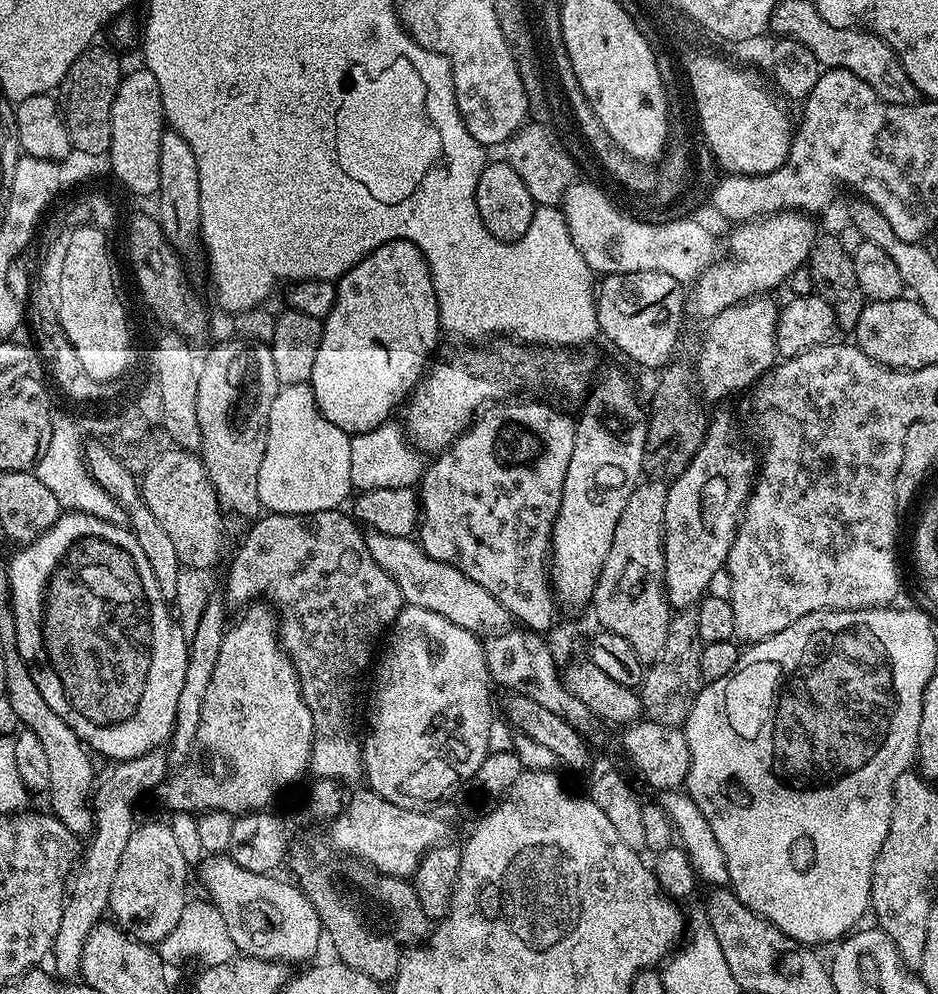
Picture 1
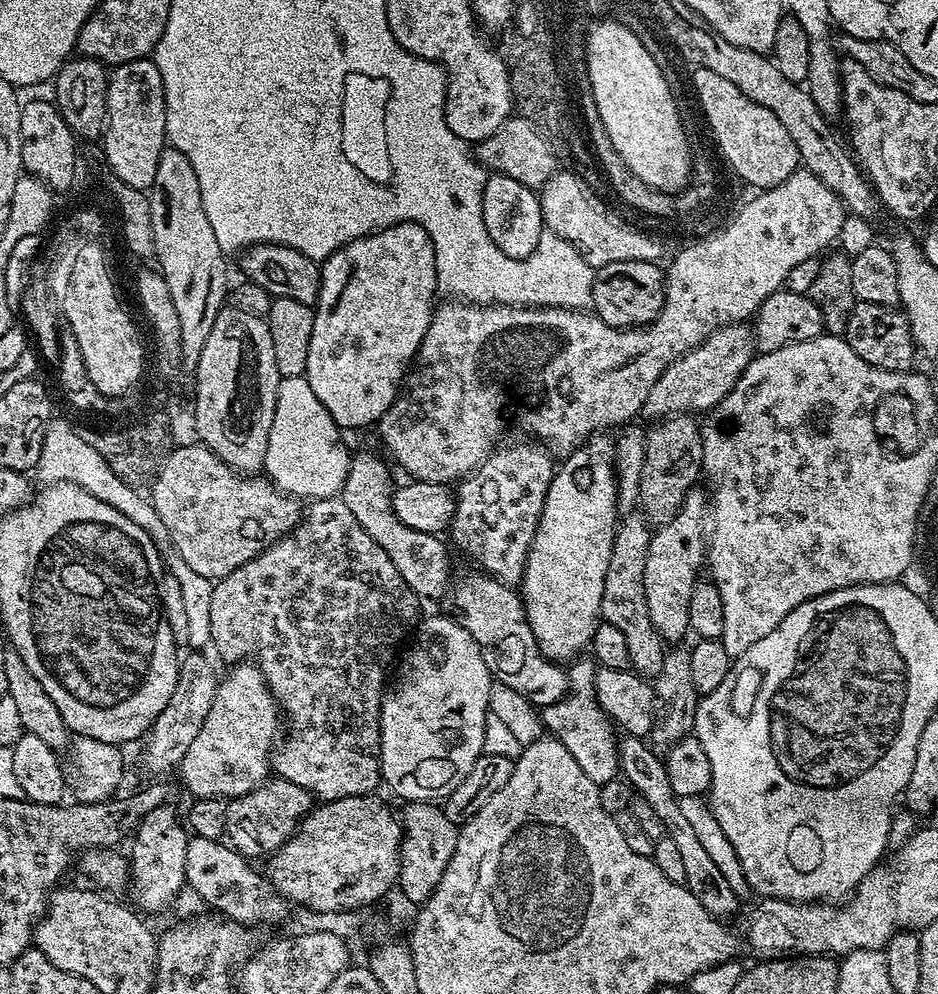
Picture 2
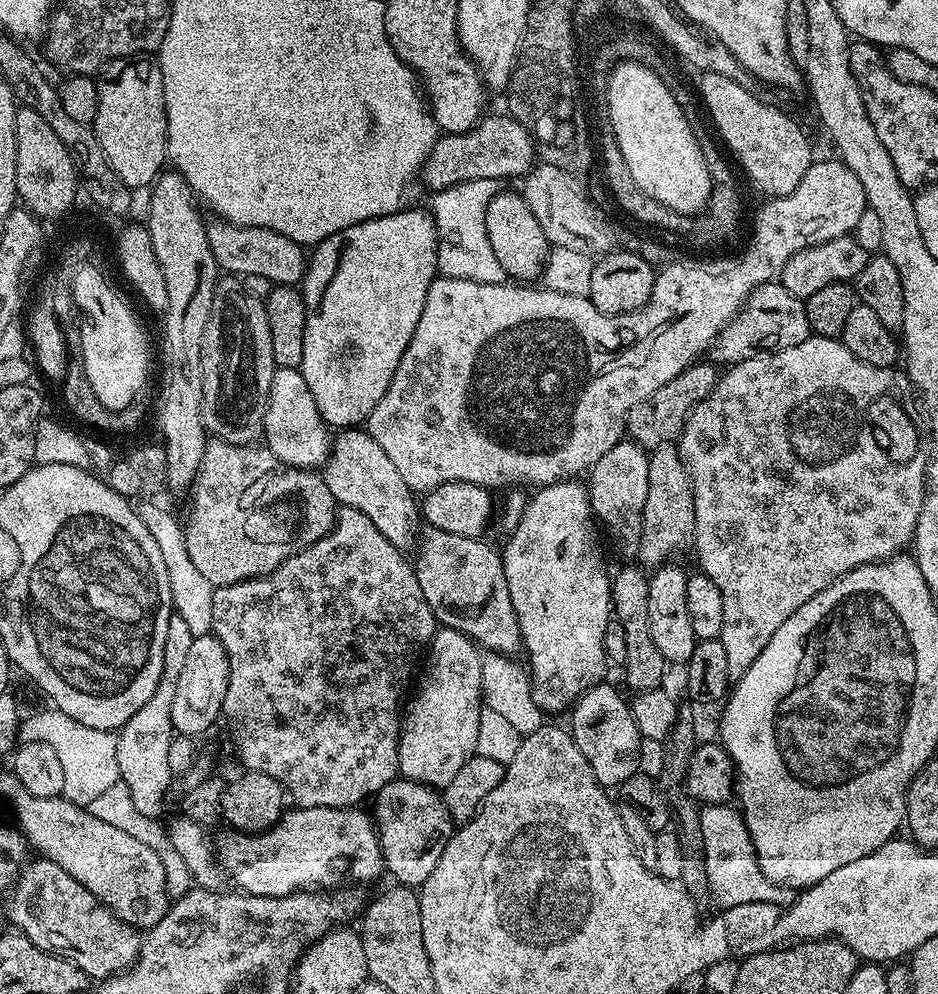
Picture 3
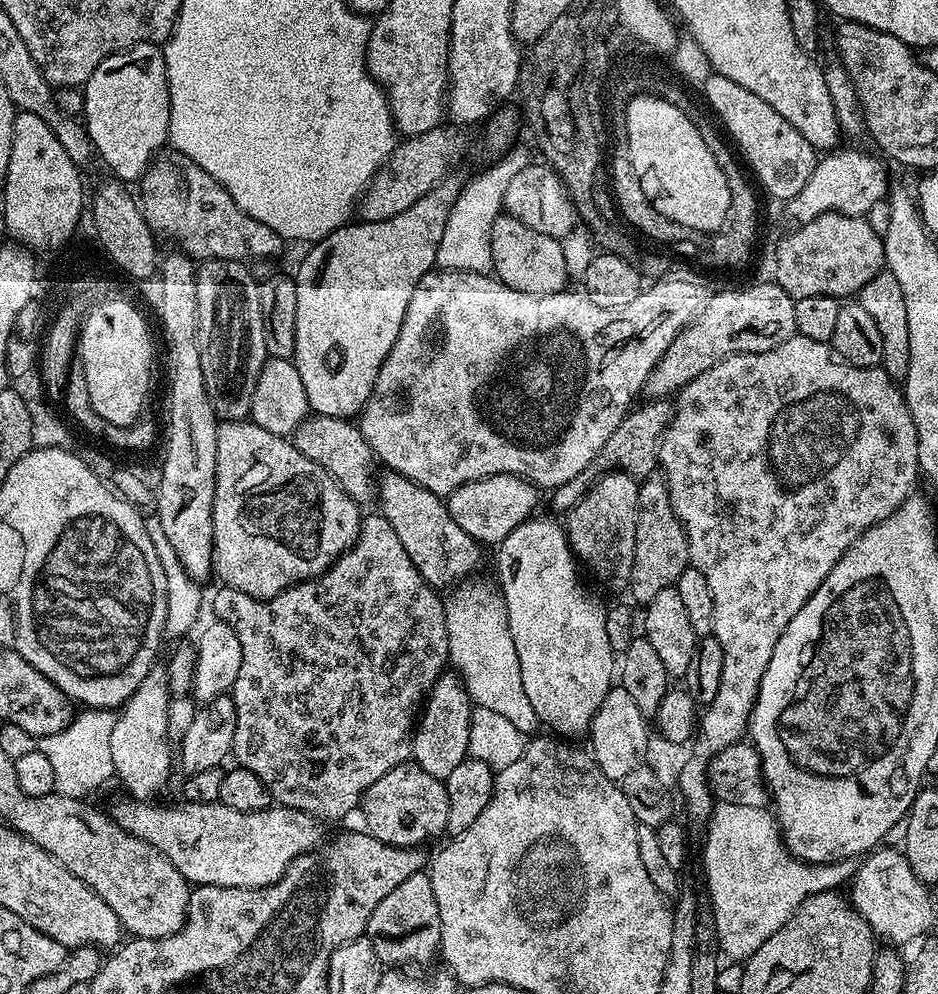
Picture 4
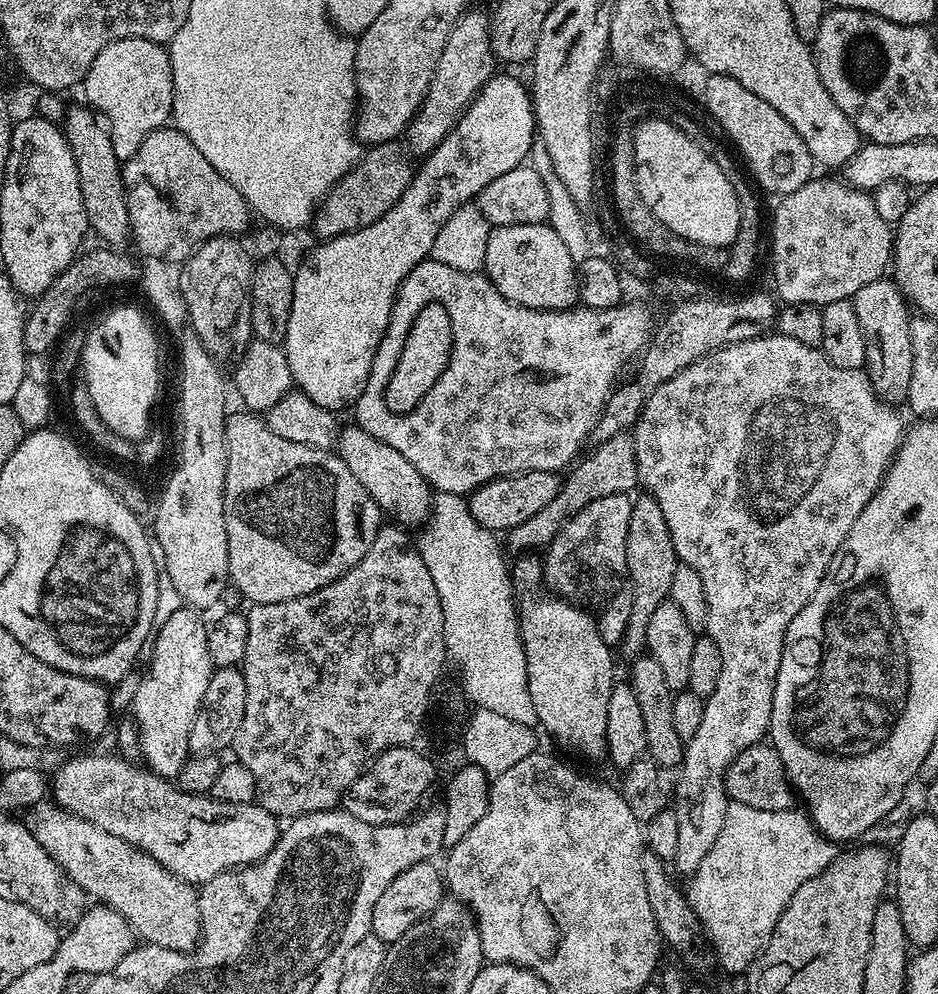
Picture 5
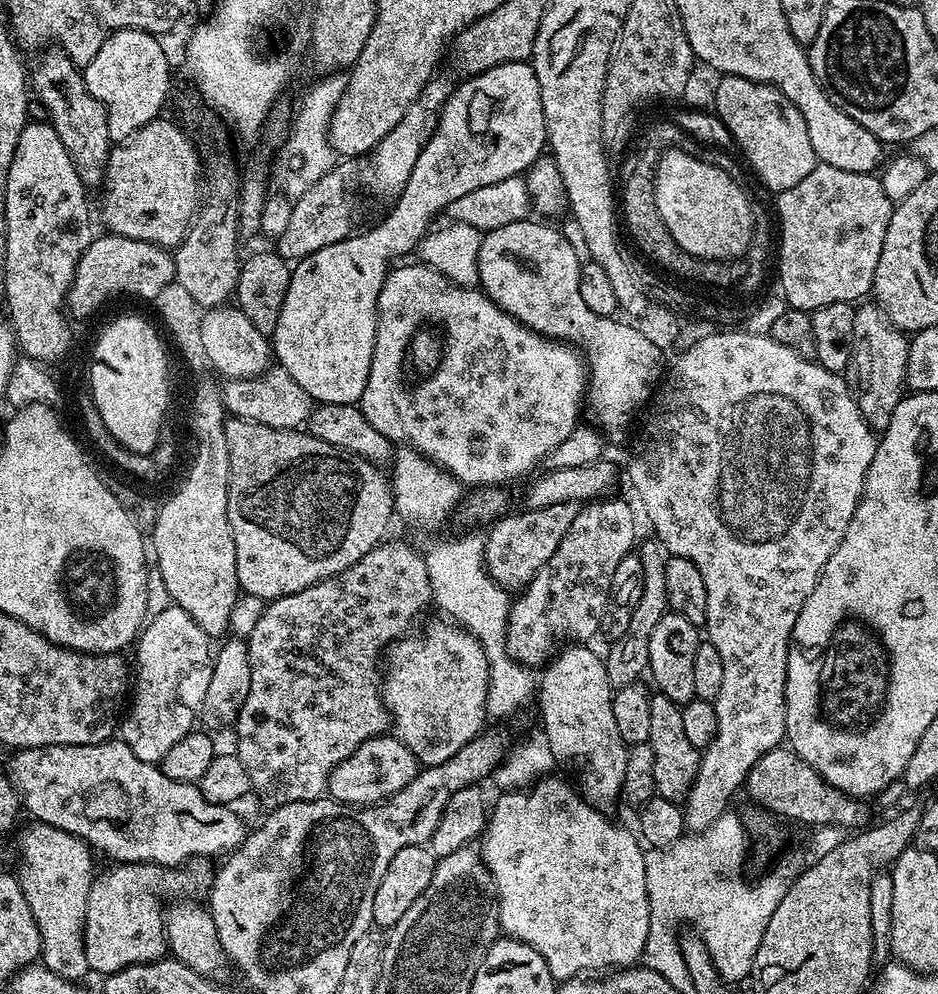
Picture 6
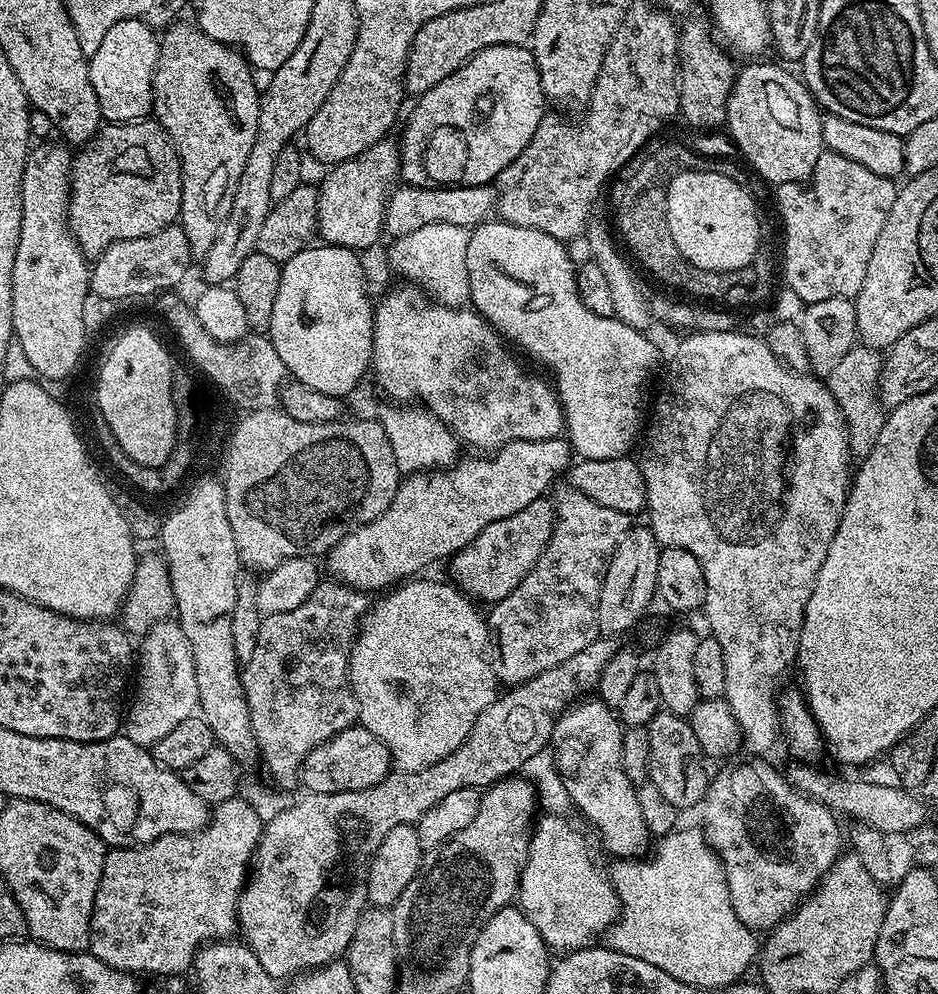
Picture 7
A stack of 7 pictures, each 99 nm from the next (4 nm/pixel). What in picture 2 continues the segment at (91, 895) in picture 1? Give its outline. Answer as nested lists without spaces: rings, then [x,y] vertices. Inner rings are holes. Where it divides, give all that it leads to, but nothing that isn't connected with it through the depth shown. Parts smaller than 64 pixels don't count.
[[[190,652],[190,655],[181,659],[178,682],[175,683],[174,694],[170,696],[170,702],[166,704],[162,713],[152,723],[144,752],[142,764],[150,772],[156,774],[170,768],[175,769],[186,752],[191,742],[201,733],[202,723],[205,722],[210,708],[216,697],[219,675],[209,660],[200,652]]]

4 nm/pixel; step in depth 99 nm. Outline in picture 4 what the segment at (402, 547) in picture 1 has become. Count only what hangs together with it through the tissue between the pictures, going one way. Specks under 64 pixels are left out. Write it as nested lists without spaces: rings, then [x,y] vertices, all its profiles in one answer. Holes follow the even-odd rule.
[[[309,415],[296,428],[294,443],[298,450],[302,450],[302,454],[306,454],[306,458],[325,468],[338,482],[338,486],[342,486],[342,490],[346,490],[346,494],[350,494],[356,501],[364,502],[371,492],[373,495],[374,457],[366,438],[351,419],[342,416]]]

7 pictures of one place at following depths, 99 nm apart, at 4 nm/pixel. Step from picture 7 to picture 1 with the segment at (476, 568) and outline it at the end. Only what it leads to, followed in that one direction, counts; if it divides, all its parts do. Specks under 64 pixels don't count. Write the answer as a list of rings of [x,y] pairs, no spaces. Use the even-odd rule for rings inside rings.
[[[757,294],[751,300],[745,300],[744,303],[736,304],[733,308],[728,309],[726,313],[728,324],[720,324],[724,322],[709,323],[712,325],[709,326],[708,333],[705,334],[704,341],[700,344],[700,357],[694,360],[696,382],[705,401],[724,400],[727,396],[734,395],[735,392],[742,391],[741,393],[743,393],[745,390],[751,389],[752,385],[760,377],[765,376],[777,363],[776,327],[780,317],[780,308],[774,301],[768,299],[772,298],[764,294]]]

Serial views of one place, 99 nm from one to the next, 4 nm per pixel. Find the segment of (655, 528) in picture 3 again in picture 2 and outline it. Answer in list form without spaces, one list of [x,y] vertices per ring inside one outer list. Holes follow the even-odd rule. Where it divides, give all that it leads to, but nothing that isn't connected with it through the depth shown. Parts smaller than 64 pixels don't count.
[[[691,415],[665,416],[647,429],[644,445],[646,454],[642,462],[640,503],[643,515],[653,525],[670,522],[674,514],[684,507],[684,499],[691,488],[697,487],[702,476],[702,438],[700,424]]]

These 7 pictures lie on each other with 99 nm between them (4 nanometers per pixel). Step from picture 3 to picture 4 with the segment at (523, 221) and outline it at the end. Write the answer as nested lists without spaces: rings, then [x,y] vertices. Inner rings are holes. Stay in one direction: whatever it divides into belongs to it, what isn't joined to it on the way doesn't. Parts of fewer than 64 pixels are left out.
[[[500,214],[492,221],[490,230],[490,250],[492,251],[492,272],[507,288],[522,290],[522,294],[545,296],[565,291],[570,277],[565,268],[564,245],[557,237],[538,234],[530,230],[513,216]]]

